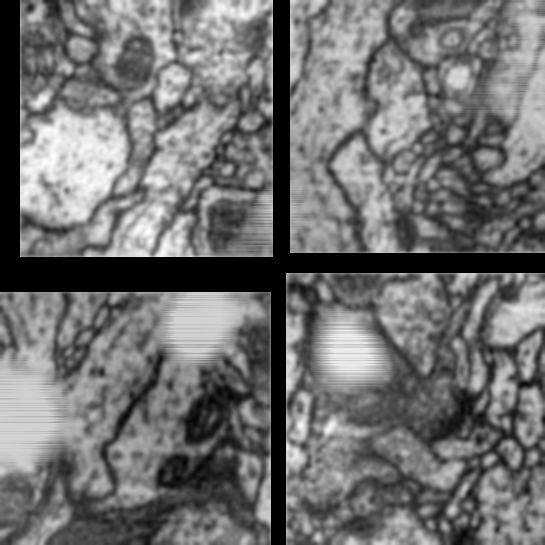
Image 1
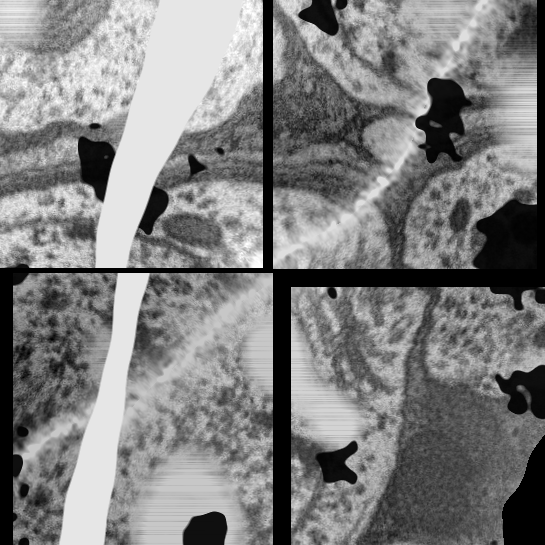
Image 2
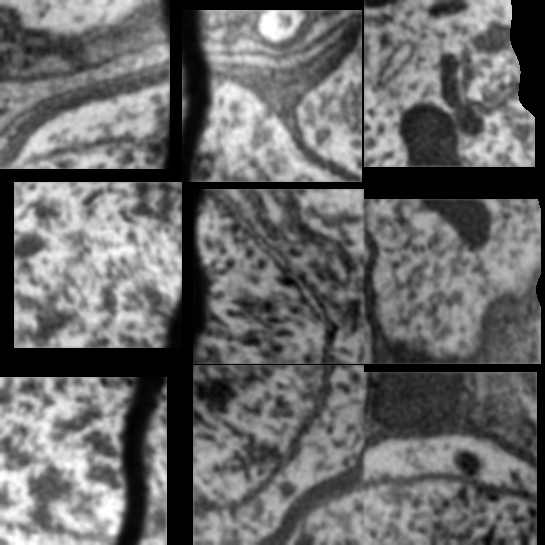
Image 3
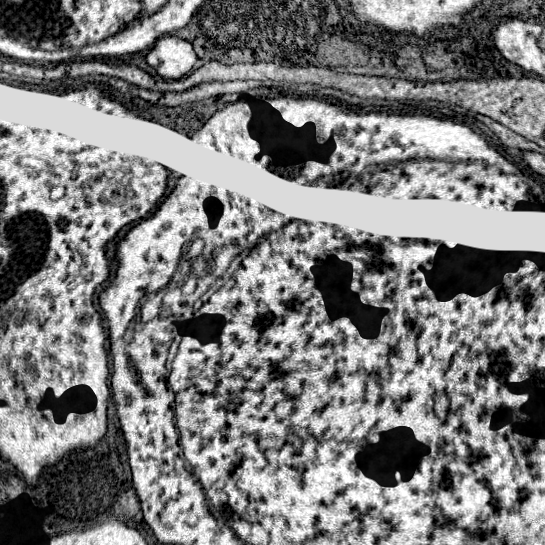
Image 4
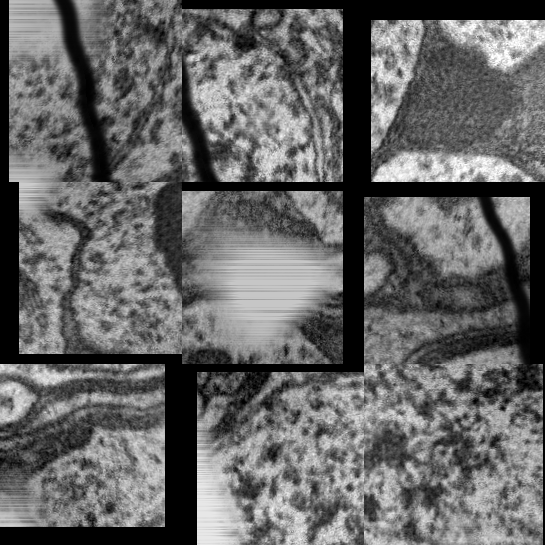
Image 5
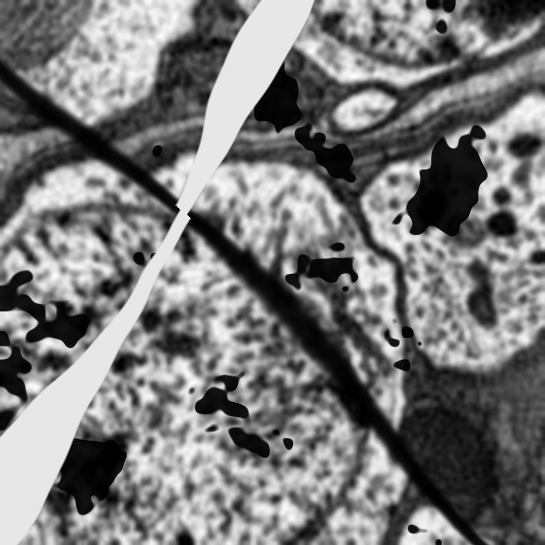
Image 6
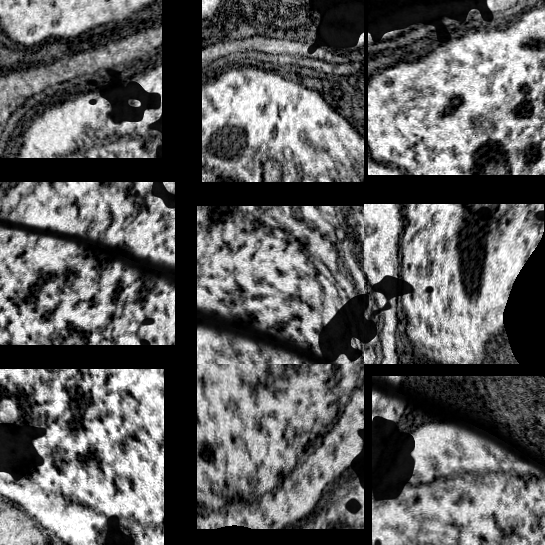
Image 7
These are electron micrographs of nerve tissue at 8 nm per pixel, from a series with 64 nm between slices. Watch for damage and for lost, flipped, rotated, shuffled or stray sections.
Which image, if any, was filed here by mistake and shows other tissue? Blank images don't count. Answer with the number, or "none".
1

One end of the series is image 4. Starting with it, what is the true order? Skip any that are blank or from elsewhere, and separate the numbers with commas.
4, 3, 5, 7, 6, 2

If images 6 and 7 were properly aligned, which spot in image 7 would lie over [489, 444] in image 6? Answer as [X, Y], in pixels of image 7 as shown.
[477, 395]

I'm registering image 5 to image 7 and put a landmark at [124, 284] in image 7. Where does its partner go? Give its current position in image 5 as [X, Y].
[502, 371]

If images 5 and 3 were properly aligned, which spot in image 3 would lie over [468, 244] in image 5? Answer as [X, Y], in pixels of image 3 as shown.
[73, 24]

